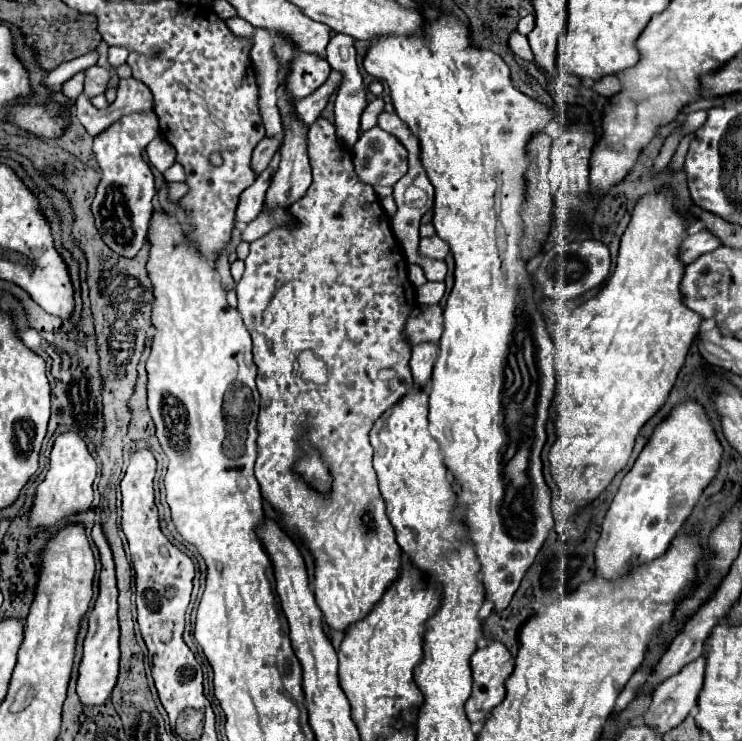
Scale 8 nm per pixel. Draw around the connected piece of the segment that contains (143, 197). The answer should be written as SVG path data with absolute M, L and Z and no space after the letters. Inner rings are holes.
M134 112L122 116L104 134L94 140L94 154L102 170L102 180L96 188L92 214L102 242L124 258L134 258L146 242L148 222L152 218L154 178L148 164L142 160L142 150L160 134L154 112Z

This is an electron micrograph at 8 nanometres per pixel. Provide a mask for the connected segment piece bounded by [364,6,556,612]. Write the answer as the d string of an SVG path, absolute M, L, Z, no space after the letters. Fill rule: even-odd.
M434 6L434 10L436 10L436 12L438 12L438 16L434 16L434 18L430 18L430 16L426 16L426 14L422 14L422 16L424 16L424 32L422 32L422 36L380 36L380 38L378 38L378 42L376 42L376 44L372 44L372 46L370 46L370 48L368 48L368 52L366 52L366 58L364 58L364 70L366 70L366 72L368 72L368 74L370 74L370 76L374 76L374 78L380 78L380 80L386 80L386 84L388 84L388 88L390 88L390 96L392 96L392 104L394 104L394 110L396 110L396 114L398 114L398 116L400 116L400 118L402 118L402 120L404 120L404 122L406 122L406 124L408 124L408 128L410 128L410 130L412 130L412 134L414 134L414 136L418 136L418 140L420 140L420 150L422 150L422 164L424 164L424 168L426 168L426 172L428 172L428 178L430 178L430 182L432 182L432 186L434 186L434 190L436 190L436 200L434 200L434 220L432 220L432 224L434 224L434 228L436 228L436 234L438 234L438 236L440 236L440 238L442 238L442 240L446 240L446 242L448 242L448 244L450 244L450 250L452 250L452 254L454 254L454 260L456 260L456 282L454 282L454 288L452 288L452 294L450 294L450 296L448 296L448 302L446 302L446 310L444 310L444 334L442 334L442 338L440 338L440 354L438 354L438 360L436 360L436 364L434 364L434 372L432 372L432 386L430 386L430 410L428 410L428 430L430 430L430 434L432 434L432 436L434 436L434 438L436 438L436 442L438 442L438 444L440 444L440 450L442 450L442 456L444 456L444 466L446 466L446 468L448 468L448 472L450 472L450 474L452 474L452 476L454 476L454 480L456 480L456 482L458 482L458 484L460 484L460 488L462 488L462 490L460 490L460 498L462 498L462 500L464 500L464 516L466 516L466 526L468 526L468 530L470 530L470 540L472 540L472 542L474 542L474 548L476 548L476 556L478 556L478 562L480 562L480 576L478 576L478 578L480 578L480 582L482 582L482 586L484 586L484 594L486 594L486 600L490 600L490 602L492 602L492 608L494 608L494 612L502 612L502 610L506 610L506 608L508 608L508 604L510 604L510 600L512 600L512 596L514 596L514 592L516 592L516 590L518 590L518 586L520 586L520 580L522 580L522 578L524 578L524 574L526 574L526 570L528 570L528 568L530 568L530 566L532 566L532 562L534 562L534 558L536 558L536 554L538 554L538 550L540 550L540 548L542 548L542 544L544 544L544 540L546 540L546 536L548 536L548 532L550 532L550 530L552 530L552 526L554 526L554 520L552 520L552 512L550 512L550 488L548 488L548 486L546 486L546 482L544 482L544 476L542 476L542 462L540 462L540 452L542 452L542 446L544 446L544 442L546 442L546 428L544 428L544 426L546 426L546 420L548 420L548 410L550 410L550 404L552 404L552 398L554 398L554 394L556 394L556 376L554 376L554 344L552 344L552 338L550 338L550 334L548 334L548 332L546 332L546 328L544 328L544 322L542 322L542 320L536 320L536 310L538 310L538 308L536 308L536 300L534 300L534 288L532 288L532 276L530 276L530 274L528 274L528 272L526 272L526 264L524 264L524 262L520 262L520 258L518 258L518 254L520 254L520 248L518 248L518 238L520 238L520 188L524 188L524 168L528 168L528 158L526 158L526 156L524 156L524 144L528 144L528 136L532 136L532 132L540 132L540 130L544 130L544 128L546 128L546 126L548 126L548 122L550 122L550 120L554 120L554 116L556 116L556 114L554 114L554 110L552 110L552 109L550 109L550 108L546 108L546 106L542 106L542 104L540 104L540 102L536 102L536 100L532 100L532 98L530 98L530 96L526 96L526 94L522 94L522 92L520 92L520 90L516 90L516 88L514 88L514 86L512 86L512 82L510 82L510 70L508 70L508 66L506 66L506 62L504 62L504 60L502 60L502 58L500 58L500 56L498 56L498 54L494 54L494 52L492 52L492 50L484 50L484 48L476 48L476 46L474 46L474 42L472 42L472 38L470 38L470 30L468 30L468 26L466 26L466 24L464 24L464 22L460 22L460 20L458 20L458 18L456 18L456 16L454 16L454 14L448 14L448 16L446 16L446 10L442 10L442 8L436 8L436 6ZM508 402L528 402L528 412L522 412L522 418L520 418L520 426L518 426L518 428L516 428L516 430L518 430L518 434L512 434L512 430L510 430L510 426L508 426L508 418L506 418L506 406L508 406ZM520 446L524 446L524 448L526 448L526 450L528 450L528 466L526 466L526 482L524 482L524 484L512 484L512 482L510 482L510 480L512 480L512 476L510 476L510 462L512 462L512 460L514 460L514 456L516 456L516 454L518 454L518 452L520 452Z

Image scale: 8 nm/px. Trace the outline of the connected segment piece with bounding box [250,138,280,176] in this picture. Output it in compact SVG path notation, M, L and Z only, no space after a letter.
M262 138L260 144L254 148L252 164L250 166L252 166L252 170L254 170L256 176L260 172L264 172L264 168L268 168L268 164L270 164L274 152L278 150L278 146L280 146L280 140L276 140L276 138Z

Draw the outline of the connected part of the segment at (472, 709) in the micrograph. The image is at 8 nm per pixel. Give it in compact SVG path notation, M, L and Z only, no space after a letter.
M492 642L486 648L476 650L470 664L474 686L466 702L466 714L470 722L480 722L504 700L504 682L514 670L514 660L502 642Z

